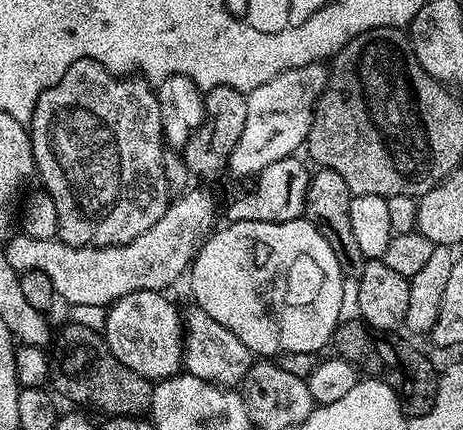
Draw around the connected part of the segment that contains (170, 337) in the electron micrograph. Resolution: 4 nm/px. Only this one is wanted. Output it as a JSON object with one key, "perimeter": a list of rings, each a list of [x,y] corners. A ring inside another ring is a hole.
{"perimeter":[[[148,290],[133,292],[109,305],[106,314],[106,345],[124,366],[151,382],[179,375],[183,367],[184,320],[180,308],[178,312],[166,294]]]}

